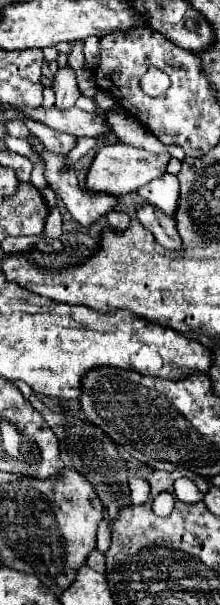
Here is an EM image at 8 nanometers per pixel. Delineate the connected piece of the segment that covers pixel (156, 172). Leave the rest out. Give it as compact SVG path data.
M110 144L102 146L90 166L90 172L86 176L86 188L94 192L106 192L114 196L122 196L128 192L136 192L140 186L148 184L154 178L160 178L166 172L166 166L170 162L170 154L152 154L144 148L130 146L130 144Z

